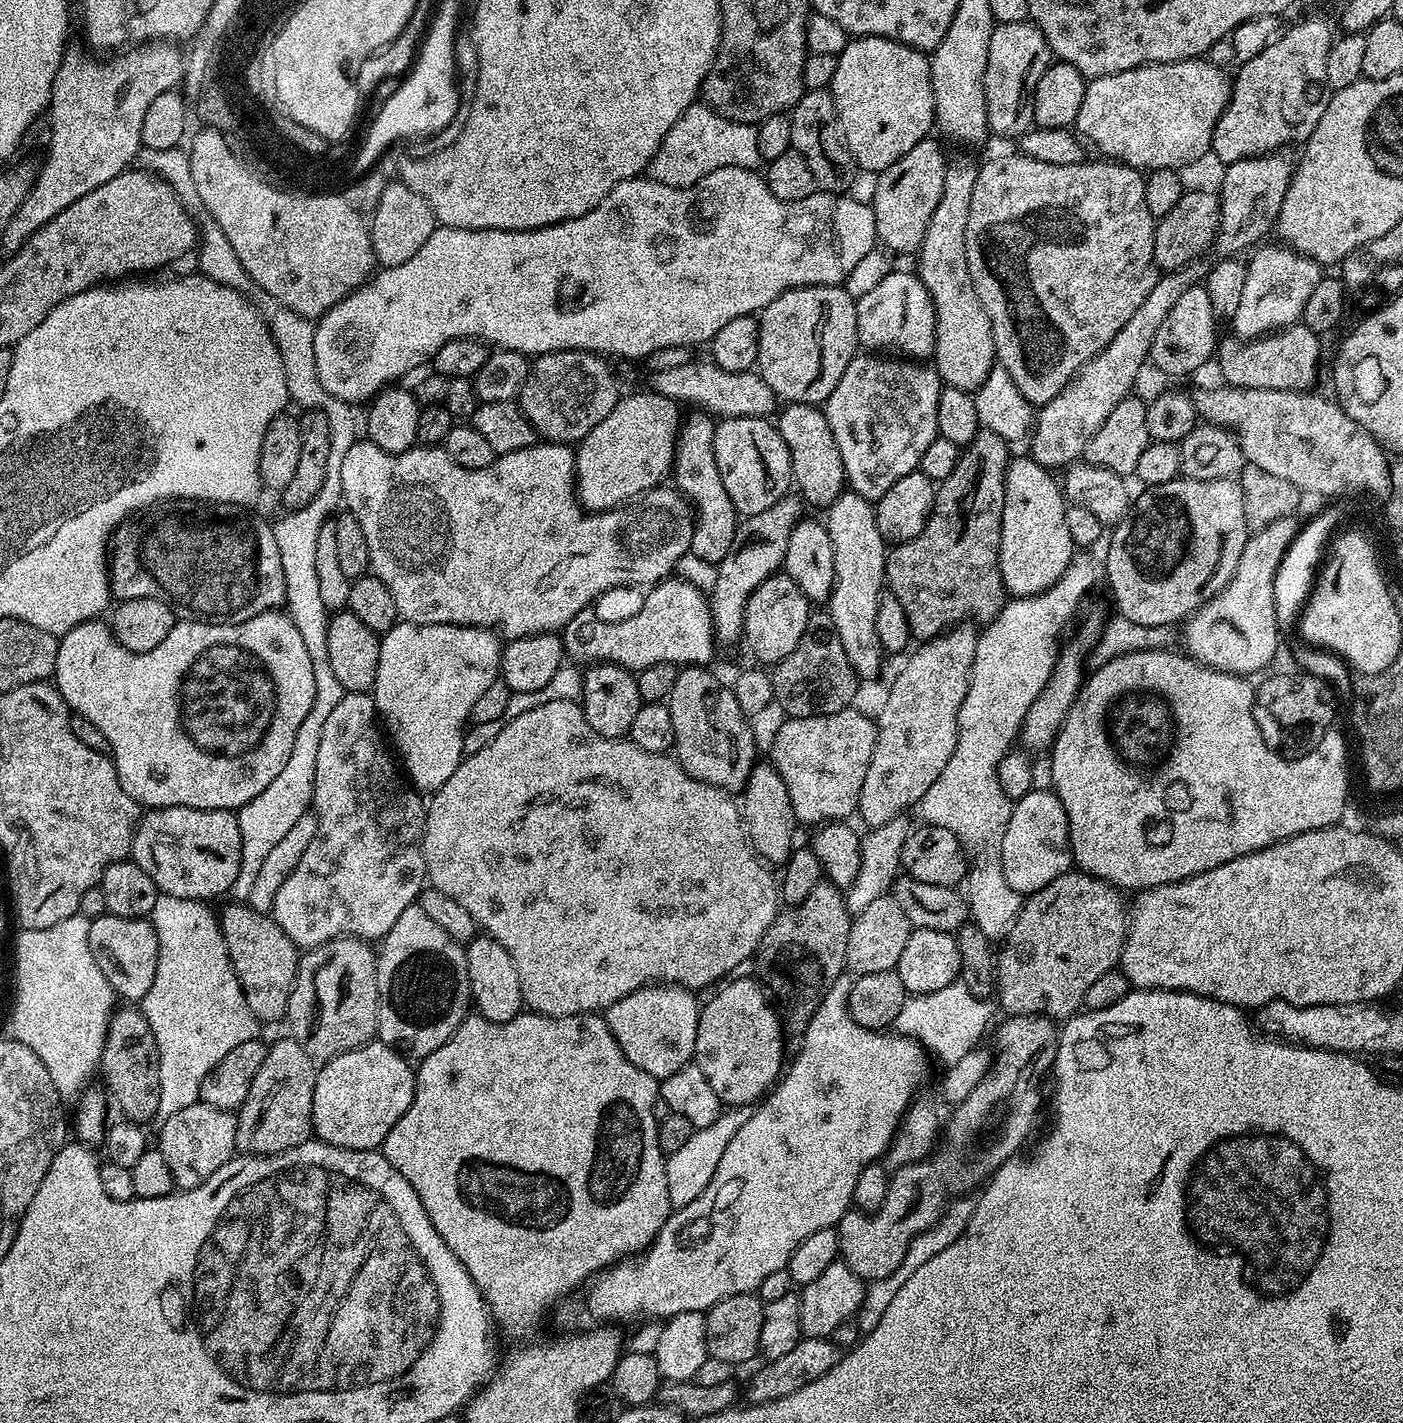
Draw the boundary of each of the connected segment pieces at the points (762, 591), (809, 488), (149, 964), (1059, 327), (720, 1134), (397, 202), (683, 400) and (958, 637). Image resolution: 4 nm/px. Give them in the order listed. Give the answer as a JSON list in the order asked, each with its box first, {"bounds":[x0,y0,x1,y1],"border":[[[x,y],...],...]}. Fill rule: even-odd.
[{"bounds":[743,570,810,666],"border":[[[782,570],[778,571],[759,584],[746,602],[743,643],[748,643],[749,650],[759,659],[759,663],[774,666],[794,651],[794,646],[798,646],[798,638],[802,638],[806,630],[809,615],[810,602],[806,594],[798,590],[798,582]]]},{"bounds":[774,403,846,510],"border":[[[785,403],[774,423],[780,429],[782,442],[786,442],[790,450],[792,479],[799,499],[805,505],[813,504],[820,510],[827,510],[846,490],[842,454],[838,454],[838,442],[834,442],[830,422],[826,422],[823,411],[817,405]]]},{"bounds":[89,914,158,1002],"border":[[[111,914],[100,916],[89,926],[89,946],[115,995],[124,1002],[143,1001],[146,990],[150,990],[154,982],[154,970],[158,970],[158,934],[151,919],[122,918]]]},{"bounds":[966,155,1158,406],"border":[[[1015,155],[996,156],[993,160],[979,165],[974,182],[974,195],[970,198],[970,219],[966,222],[966,262],[970,266],[974,290],[978,290],[978,298],[982,298],[982,306],[986,306],[986,314],[990,318],[999,367],[1004,368],[1006,374],[1010,374],[1014,386],[1018,386],[1029,404],[1043,406],[1071,382],[1082,365],[1093,360],[1111,342],[1114,334],[1118,334],[1118,330],[1122,330],[1122,326],[1126,326],[1130,318],[1134,318],[1134,310],[1138,310],[1138,306],[1146,302],[1146,294],[1154,290],[1158,275],[1154,258],[1156,225],[1150,210],[1146,210],[1145,173],[1139,168],[1119,162],[1054,166],[1054,162],[1040,162],[1038,158]]]},{"bounds":[666,1107,749,1209],"border":[[[729,1107],[721,1111],[710,1126],[695,1129],[678,1150],[666,1156],[666,1190],[670,1190],[673,1209],[686,1207],[694,1202],[694,1198],[698,1198],[698,1194],[702,1194],[702,1190],[706,1190],[706,1186],[710,1186],[710,1178],[714,1178],[714,1170],[718,1170],[718,1162],[722,1162],[722,1154],[726,1154],[726,1146],[730,1146],[730,1138],[742,1130],[742,1122],[746,1122],[748,1117],[749,1113],[743,1107]]]},{"bounds":[370,182,438,268],"border":[[[388,182],[378,201],[377,208],[370,214],[370,235],[372,238],[372,253],[376,255],[376,263],[380,268],[402,266],[402,262],[410,262],[422,246],[426,246],[430,234],[438,227],[436,215],[432,208],[410,186],[402,182]]]},{"bounds":[650,358,778,418],"border":[[[693,358],[688,363],[676,366],[674,369],[652,372],[650,378],[652,378],[651,391],[662,394],[684,406],[692,404],[688,406],[695,406],[716,418],[726,416],[768,418],[778,408],[778,398],[772,393],[770,386],[766,386],[759,371],[731,372],[730,370],[722,370],[708,358],[704,358],[704,360]]]},{"bounds":[856,622,977,828],"border":[[[961,622],[949,628],[947,632],[942,632],[939,636],[935,636],[932,640],[923,641],[923,643],[917,647],[920,649],[918,649],[916,653],[913,651],[911,655],[907,657],[909,660],[905,662],[904,669],[893,678],[892,685],[888,688],[888,697],[885,698],[884,705],[880,708],[880,716],[877,715],[875,717],[876,745],[874,746],[874,754],[870,754],[870,766],[866,766],[866,782],[862,782],[862,790],[858,794],[856,812],[858,816],[861,816],[861,818],[865,820],[865,825],[867,825],[868,828],[877,828],[907,813],[909,811],[907,808],[910,807],[911,804],[912,807],[919,805],[920,800],[926,794],[926,790],[930,790],[930,785],[938,778],[938,774],[942,774],[942,769],[946,766],[946,762],[950,762],[950,754],[954,754],[954,746],[958,738],[958,710],[962,710],[962,698],[966,698],[966,690],[970,686],[970,678],[972,677],[977,635],[977,629],[973,627],[971,623]]]}]

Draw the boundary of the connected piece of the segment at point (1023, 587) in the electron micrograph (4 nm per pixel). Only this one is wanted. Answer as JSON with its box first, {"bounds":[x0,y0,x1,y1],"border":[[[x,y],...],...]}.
{"bounds":[1000,455,1074,597],"border":[[[1031,455],[1009,459],[1004,475],[1004,505],[1000,535],[1000,573],[1005,593],[1013,597],[1042,594],[1063,576],[1074,553],[1070,529],[1066,526],[1068,504],[1049,469]]]}

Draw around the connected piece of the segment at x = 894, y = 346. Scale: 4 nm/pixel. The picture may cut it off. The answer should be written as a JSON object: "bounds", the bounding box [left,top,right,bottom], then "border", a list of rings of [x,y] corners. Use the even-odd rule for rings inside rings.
{"bounds":[856,271,936,362],"border":[[[889,271],[876,286],[856,300],[858,334],[863,347],[876,354],[895,354],[924,362],[934,353],[936,315],[930,294],[915,271]]]}

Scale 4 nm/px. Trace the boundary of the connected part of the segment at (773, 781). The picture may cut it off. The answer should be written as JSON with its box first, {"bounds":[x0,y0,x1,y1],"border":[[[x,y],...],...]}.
{"bounds":[742,762,798,865],"border":[[[758,762],[750,770],[750,778],[742,793],[742,815],[756,855],[769,865],[783,865],[794,847],[792,839],[796,836],[798,821],[786,791],[786,782],[782,782],[782,774],[778,774],[771,762]]]}

